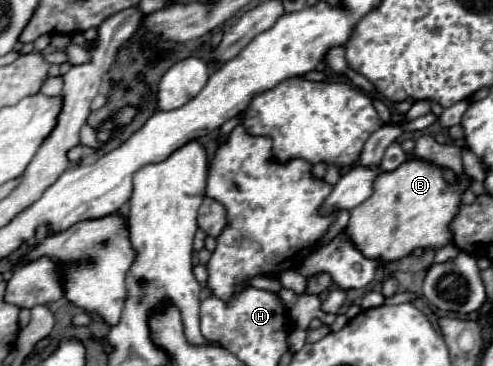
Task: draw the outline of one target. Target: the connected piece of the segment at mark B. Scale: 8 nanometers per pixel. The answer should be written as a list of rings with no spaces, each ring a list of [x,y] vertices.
[[[410,158],[404,164],[400,164],[396,170],[378,174],[378,178],[374,182],[372,196],[350,212],[348,234],[352,236],[354,244],[360,248],[360,252],[364,256],[368,256],[368,258],[384,258],[384,260],[390,260],[390,262],[408,256],[418,246],[440,250],[440,248],[454,242],[450,222],[460,212],[462,192],[468,186],[470,186],[470,178],[466,174],[464,176],[458,174],[454,182],[448,182],[444,178],[444,168],[442,166],[426,162],[422,158]]]

